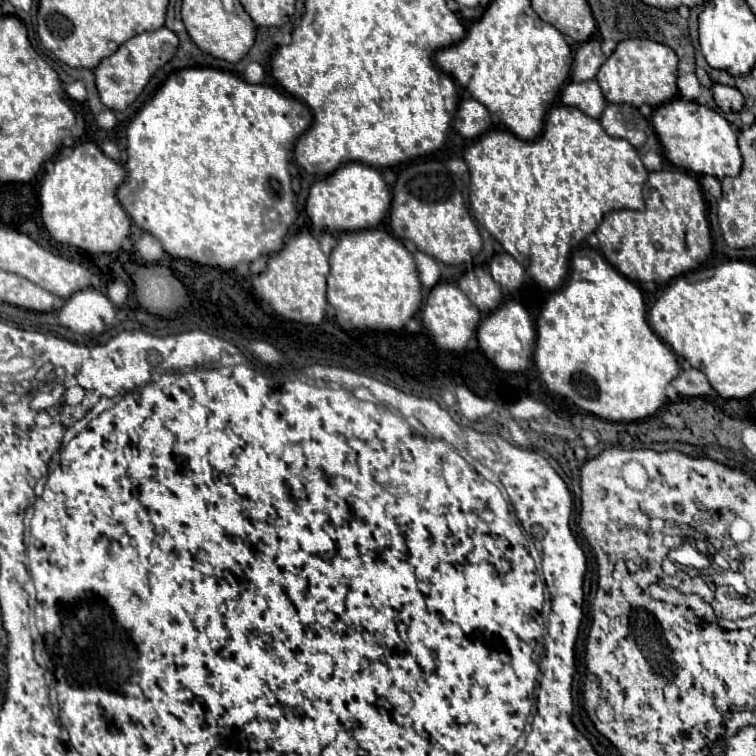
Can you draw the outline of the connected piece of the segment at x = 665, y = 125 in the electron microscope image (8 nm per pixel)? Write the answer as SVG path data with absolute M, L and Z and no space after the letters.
M674 99L654 111L652 125L664 147L664 155L676 167L682 167L696 175L712 175L718 179L740 173L742 155L738 149L738 135L732 125L714 109L698 105L694 101L686 103L682 99Z

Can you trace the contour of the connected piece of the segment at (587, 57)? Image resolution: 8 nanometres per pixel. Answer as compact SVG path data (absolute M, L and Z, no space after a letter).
M590 39L590 41L582 43L582 47L574 55L572 81L580 83L580 81L594 79L604 61L606 61L606 57L600 51L600 41L598 39Z

